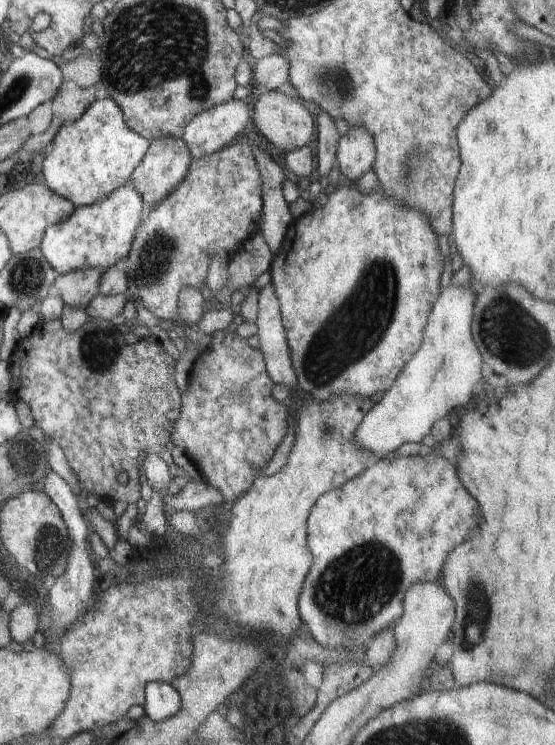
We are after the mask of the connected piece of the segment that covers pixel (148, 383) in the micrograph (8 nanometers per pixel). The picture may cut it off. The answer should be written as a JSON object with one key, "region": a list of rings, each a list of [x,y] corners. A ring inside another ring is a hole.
{"region":[[[61,319],[49,322],[47,320],[39,320],[38,326],[30,335],[20,339],[15,351],[12,353],[9,369],[12,374],[12,390],[14,390],[15,399],[25,402],[31,410],[34,417],[34,425],[43,431],[47,440],[56,441],[63,450],[69,465],[72,467],[74,476],[77,478],[79,488],[79,496],[87,500],[87,496],[96,496],[100,500],[108,500],[113,504],[116,502],[128,504],[136,504],[140,500],[141,483],[138,477],[142,473],[138,454],[142,450],[148,453],[159,454],[166,450],[166,444],[171,440],[175,422],[181,409],[181,394],[178,391],[176,380],[174,379],[174,368],[176,361],[172,356],[164,350],[161,342],[153,338],[141,338],[139,341],[130,338],[124,328],[116,327],[111,322],[104,319],[90,319],[82,328],[76,332],[71,332],[64,328]],[[126,472],[128,474],[128,482],[121,484],[118,481],[118,474]]]}

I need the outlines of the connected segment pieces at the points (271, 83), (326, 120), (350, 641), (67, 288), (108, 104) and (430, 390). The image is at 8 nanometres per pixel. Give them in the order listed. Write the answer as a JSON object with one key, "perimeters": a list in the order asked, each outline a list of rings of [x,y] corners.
{"perimeters":[[[[281,52],[272,53],[257,63],[252,63],[252,82],[272,91],[282,91],[289,80],[289,62]]],[[[321,111],[318,116],[318,174],[320,177],[328,176],[332,172],[334,161],[337,160],[338,131],[333,118],[326,112]]],[[[436,453],[434,455],[428,455],[428,456],[395,456],[393,459],[380,459],[379,461],[375,461],[372,466],[368,466],[368,468],[365,468],[358,476],[355,476],[352,478],[352,480],[349,480],[348,482],[345,482],[341,487],[338,487],[336,489],[332,489],[331,491],[326,491],[323,495],[320,495],[318,497],[318,500],[316,500],[315,505],[310,509],[308,518],[307,518],[307,543],[313,558],[312,566],[310,567],[310,570],[308,571],[308,574],[306,575],[306,578],[303,582],[303,587],[301,590],[301,593],[299,594],[299,615],[300,618],[303,620],[303,626],[306,628],[305,630],[312,636],[312,638],[315,640],[316,643],[319,645],[322,645],[323,647],[326,646],[328,648],[360,648],[360,646],[364,646],[366,644],[367,646],[370,646],[370,642],[372,642],[373,638],[376,637],[381,631],[384,629],[390,629],[393,628],[396,621],[399,620],[399,618],[403,614],[403,598],[406,594],[406,590],[408,588],[411,588],[413,584],[416,583],[434,583],[438,579],[438,577],[442,574],[441,570],[443,569],[446,556],[460,544],[460,542],[464,542],[470,534],[474,534],[476,530],[478,530],[478,526],[480,526],[480,510],[478,510],[478,502],[468,494],[468,490],[462,486],[462,482],[456,478],[456,476],[459,476],[459,474],[456,472],[456,466],[452,464],[453,461],[449,461],[448,459],[445,459],[442,457],[439,453]]],[[[90,267],[60,275],[54,282],[56,294],[64,305],[86,310],[90,301],[99,294],[101,273],[98,268]]],[[[110,97],[96,99],[75,122],[59,128],[46,150],[43,175],[56,194],[83,207],[103,201],[111,192],[130,183],[132,171],[150,146],[148,139],[126,126],[120,107]]],[[[449,284],[444,292],[437,298],[436,304],[431,307],[426,326],[424,327],[423,332],[423,341],[421,342],[420,350],[417,350],[417,353],[404,365],[404,368],[400,371],[400,374],[396,377],[396,380],[392,383],[392,386],[383,394],[378,404],[373,406],[362,419],[362,422],[359,424],[359,427],[356,429],[354,442],[355,446],[368,451],[373,460],[375,461],[375,456],[386,456],[390,452],[396,452],[399,446],[402,446],[404,443],[422,443],[422,438],[426,434],[430,434],[432,425],[436,420],[442,420],[449,412],[460,408],[460,406],[465,406],[477,399],[480,396],[480,382],[482,382],[482,363],[483,358],[480,354],[480,350],[474,342],[473,336],[471,335],[471,322],[473,321],[473,312],[474,308],[474,294],[470,290],[466,290],[466,285],[460,286],[460,288],[454,288],[453,284]]]]}

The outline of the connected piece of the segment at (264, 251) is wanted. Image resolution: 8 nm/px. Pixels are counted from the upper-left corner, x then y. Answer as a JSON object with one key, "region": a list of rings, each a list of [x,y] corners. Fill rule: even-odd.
{"region":[[[257,229],[250,241],[254,245],[253,254],[242,249],[228,261],[229,286],[232,290],[254,284],[257,278],[271,267],[274,255],[270,252],[262,232]]]}

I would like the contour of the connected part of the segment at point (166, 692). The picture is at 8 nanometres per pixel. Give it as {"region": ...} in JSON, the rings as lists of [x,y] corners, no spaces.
{"region":[[[160,681],[145,686],[143,707],[152,722],[173,717],[181,707],[181,694],[170,684]]]}

